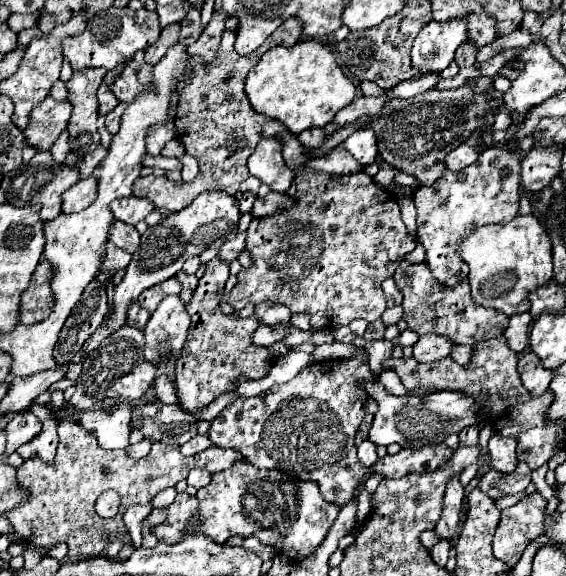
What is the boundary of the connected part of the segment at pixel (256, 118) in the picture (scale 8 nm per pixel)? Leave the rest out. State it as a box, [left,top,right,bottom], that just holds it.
[132,32,308,212]

